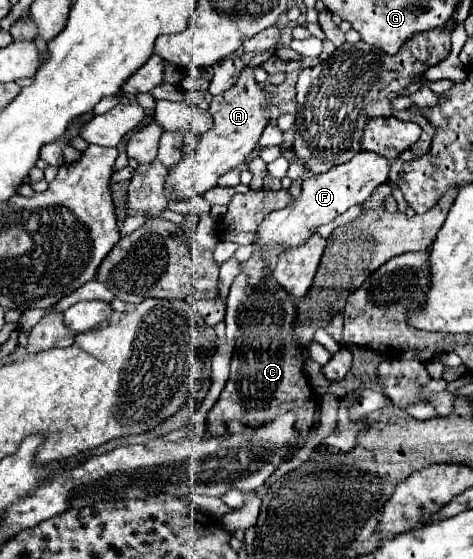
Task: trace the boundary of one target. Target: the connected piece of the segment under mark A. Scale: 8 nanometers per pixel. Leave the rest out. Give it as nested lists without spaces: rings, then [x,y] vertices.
[[[244,68],[240,80],[230,90],[212,98],[208,112],[214,116],[214,126],[200,136],[192,154],[174,164],[166,176],[166,186],[172,188],[178,198],[196,198],[218,186],[218,178],[222,174],[244,164],[268,124],[268,98],[270,94],[264,94],[254,80],[254,68]]]

